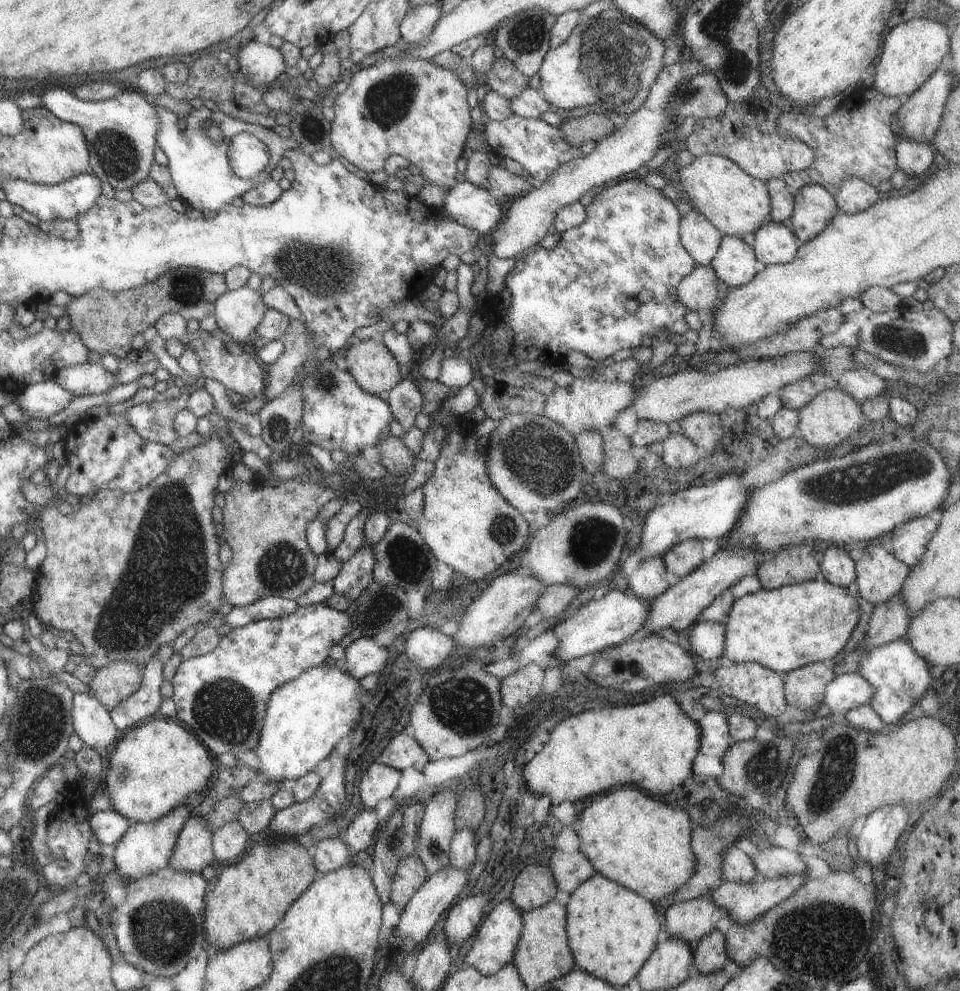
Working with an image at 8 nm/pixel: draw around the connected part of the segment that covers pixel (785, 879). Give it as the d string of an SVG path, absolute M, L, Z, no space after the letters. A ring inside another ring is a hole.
M783 875L772 879L756 878L752 883L723 881L710 891L710 899L726 911L733 923L746 925L767 912L772 906L791 896L806 880L803 875Z

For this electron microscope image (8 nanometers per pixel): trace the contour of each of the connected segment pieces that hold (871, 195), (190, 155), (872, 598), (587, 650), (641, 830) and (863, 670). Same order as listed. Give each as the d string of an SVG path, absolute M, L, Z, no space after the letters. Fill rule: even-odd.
M851 177L842 181L833 198L839 212L851 214L869 208L879 196L875 187L861 179Z
M205 103L198 110L191 108L187 116L182 118L164 107L151 106L158 116L158 132L155 134L156 146L166 156L166 167L178 198L187 206L200 212L209 210L216 213L224 204L231 203L233 198L240 197L246 190L265 180L289 146L287 140L281 140L281 137L273 133L271 129L231 118L210 104ZM207 120L215 122L219 128L219 134L222 136L221 140L214 141L200 131L201 124ZM242 132L256 136L260 141L264 141L268 148L267 164L257 174L244 179L231 172L226 159L226 148L230 138Z
M868 542L862 549L863 556L854 561L855 588L859 598L880 605L897 594L910 567L887 554L881 544Z
M614 589L606 592L599 600L590 600L570 617L558 623L552 622L548 630L556 640L554 664L595 654L632 638L643 626L648 608L649 601L635 597L628 589L624 592Z
M633 786L591 796L587 808L579 813L578 851L600 875L636 892L651 904L665 905L672 894L685 884L695 870L695 858L690 849L690 830L687 813L680 808L661 803L659 798L643 794Z
M907 640L891 641L873 650L861 652L855 672L873 688L873 696L868 704L885 726L895 725L906 719L909 708L918 702L931 682L929 664L911 648Z

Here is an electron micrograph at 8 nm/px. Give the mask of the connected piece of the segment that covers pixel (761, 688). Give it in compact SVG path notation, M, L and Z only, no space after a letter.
M742 662L732 663L727 667L717 666L713 676L715 676L715 684L720 694L727 694L749 706L755 706L757 710L763 712L764 716L784 715L787 711L781 673L773 672L760 664Z

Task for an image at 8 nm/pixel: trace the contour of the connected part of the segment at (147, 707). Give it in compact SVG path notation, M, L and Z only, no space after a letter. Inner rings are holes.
M151 657L142 668L140 687L109 711L111 722L119 732L138 725L153 716L163 700L160 695L162 663Z

